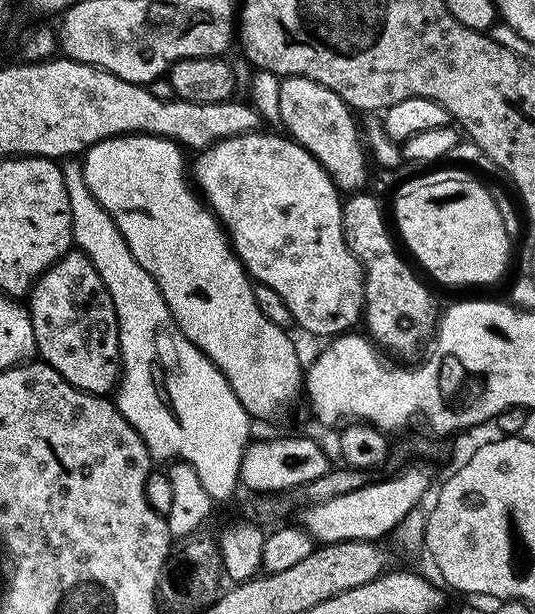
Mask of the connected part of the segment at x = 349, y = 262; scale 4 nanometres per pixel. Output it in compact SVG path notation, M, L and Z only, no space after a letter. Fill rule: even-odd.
M262 131L245 132L199 151L198 161L192 164L193 183L226 229L239 262L257 283L272 286L284 298L299 329L325 338L349 333L353 329L350 327L363 319L366 282L358 257L351 254L346 244L342 229L343 201L338 200L340 189L308 149L301 148L285 134L273 136Z

